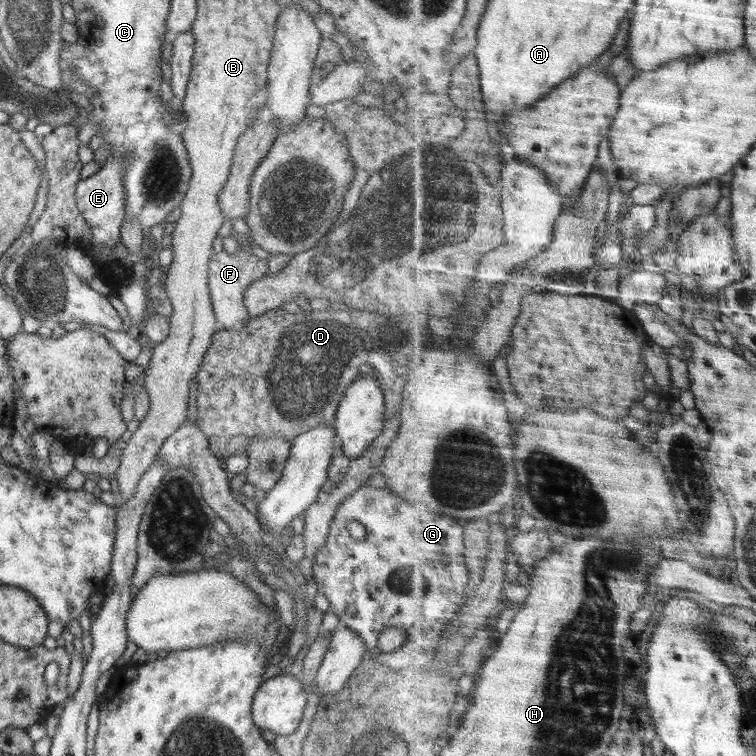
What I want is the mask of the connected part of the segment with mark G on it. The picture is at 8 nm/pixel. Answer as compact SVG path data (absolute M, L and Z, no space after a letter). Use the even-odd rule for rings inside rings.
M362 485L339 504L326 542L313 558L312 572L318 594L327 598L328 612L338 616L340 626L352 629L378 661L403 675L404 668L408 668L412 676L421 679L434 668L440 642L444 639L444 628L457 616L470 584L464 526L454 517L446 516L425 503L410 503L388 488ZM352 520L364 526L364 540L356 541L346 531L345 526ZM388 627L402 628L407 637L400 648L386 652L378 648L378 641L380 633Z

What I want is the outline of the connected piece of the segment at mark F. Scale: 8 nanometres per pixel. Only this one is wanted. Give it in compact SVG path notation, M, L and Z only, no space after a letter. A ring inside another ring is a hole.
M238 249L234 254L225 250L213 253L209 260L209 292L214 308L214 315L218 323L218 330L228 332L243 332L251 320L246 306L244 306L244 292L250 284L268 274L267 259L261 259L248 250Z

